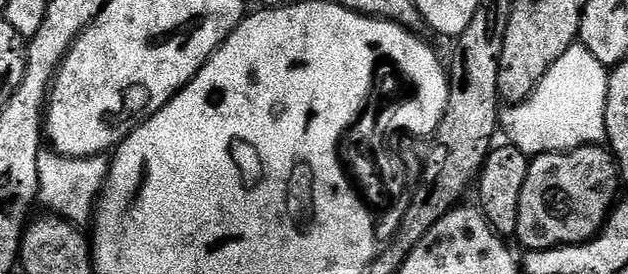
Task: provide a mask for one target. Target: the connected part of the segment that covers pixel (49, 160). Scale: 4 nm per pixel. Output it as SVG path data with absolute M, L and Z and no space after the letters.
M44 151L38 160L40 187L38 201L43 210L55 217L62 217L73 225L86 227L95 220L96 206L106 185L106 175L110 171L110 161L105 156L64 157L55 151Z

